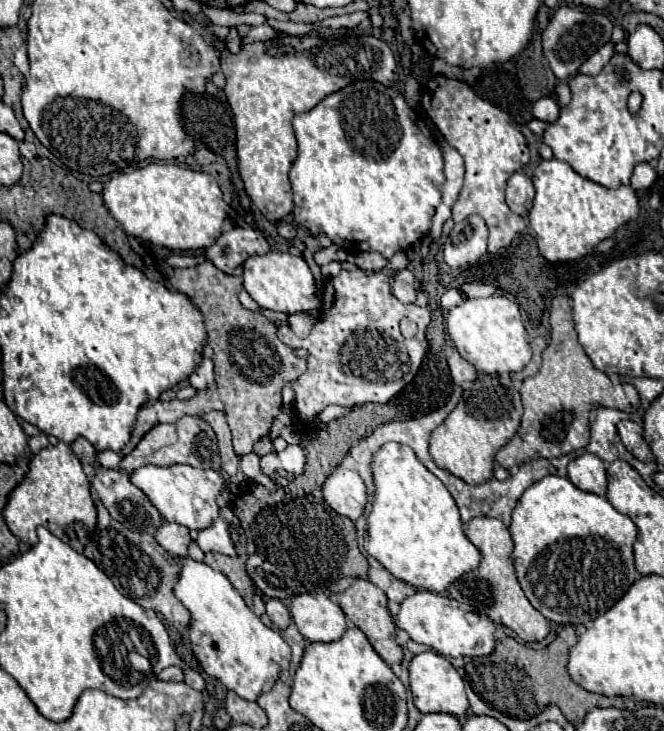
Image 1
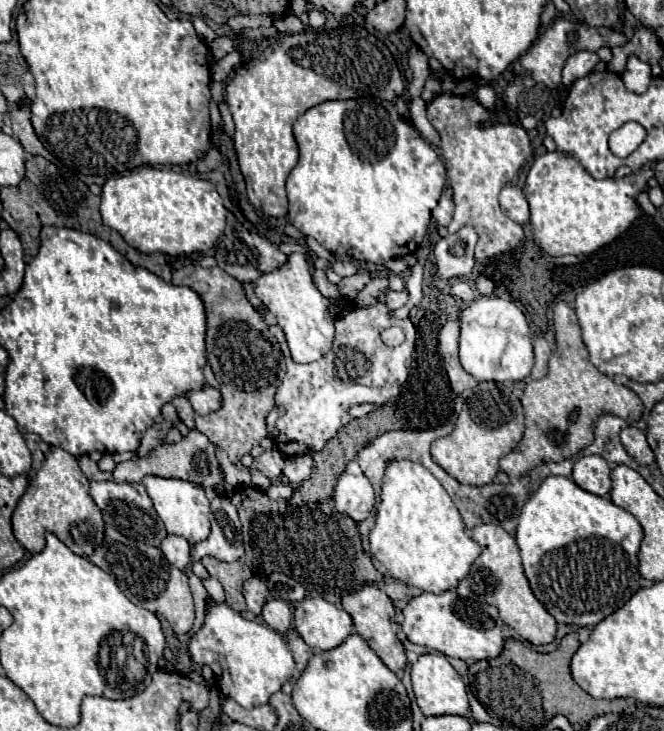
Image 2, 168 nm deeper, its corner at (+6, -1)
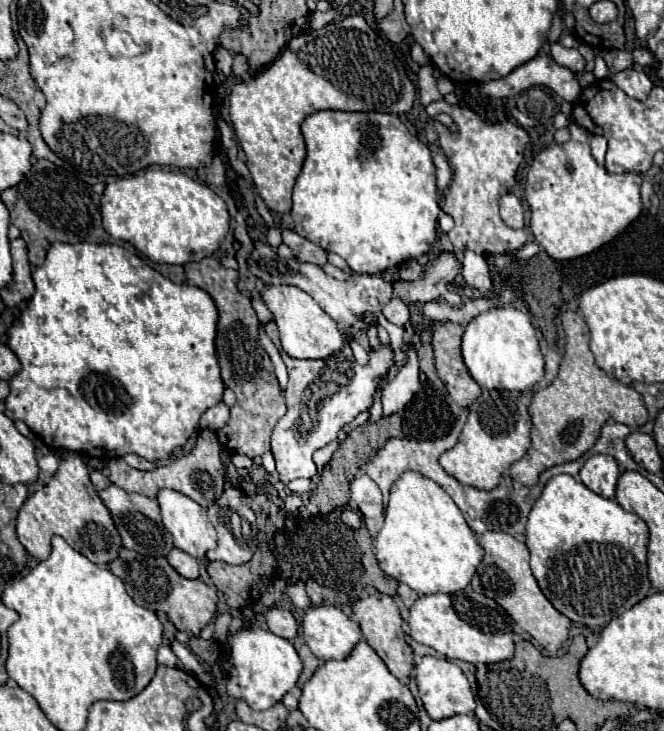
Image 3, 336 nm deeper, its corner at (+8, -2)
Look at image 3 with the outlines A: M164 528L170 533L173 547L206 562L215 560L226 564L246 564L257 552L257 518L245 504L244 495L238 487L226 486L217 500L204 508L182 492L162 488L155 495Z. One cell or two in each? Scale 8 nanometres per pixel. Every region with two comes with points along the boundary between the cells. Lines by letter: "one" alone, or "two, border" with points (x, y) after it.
A: two, border (207, 508), (207, 516), (215, 529), (216, 544), (204, 555), (206, 559)

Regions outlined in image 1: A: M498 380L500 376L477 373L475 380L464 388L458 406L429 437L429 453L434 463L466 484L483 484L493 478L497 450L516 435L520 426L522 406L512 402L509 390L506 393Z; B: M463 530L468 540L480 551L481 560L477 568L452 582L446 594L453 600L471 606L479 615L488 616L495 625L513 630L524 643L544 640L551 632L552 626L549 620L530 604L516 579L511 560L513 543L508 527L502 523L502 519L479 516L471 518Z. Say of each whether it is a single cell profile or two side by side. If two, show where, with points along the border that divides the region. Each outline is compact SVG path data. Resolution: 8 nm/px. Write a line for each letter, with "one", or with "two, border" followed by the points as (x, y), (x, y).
A: one
B: one

